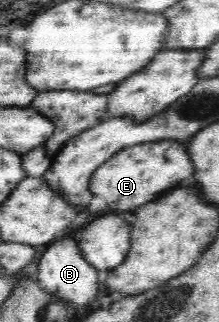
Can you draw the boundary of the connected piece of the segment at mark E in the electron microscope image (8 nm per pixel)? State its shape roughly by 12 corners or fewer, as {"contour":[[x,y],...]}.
{"contour":[[176,141],[117,151],[88,191],[128,211],[190,179]]}

